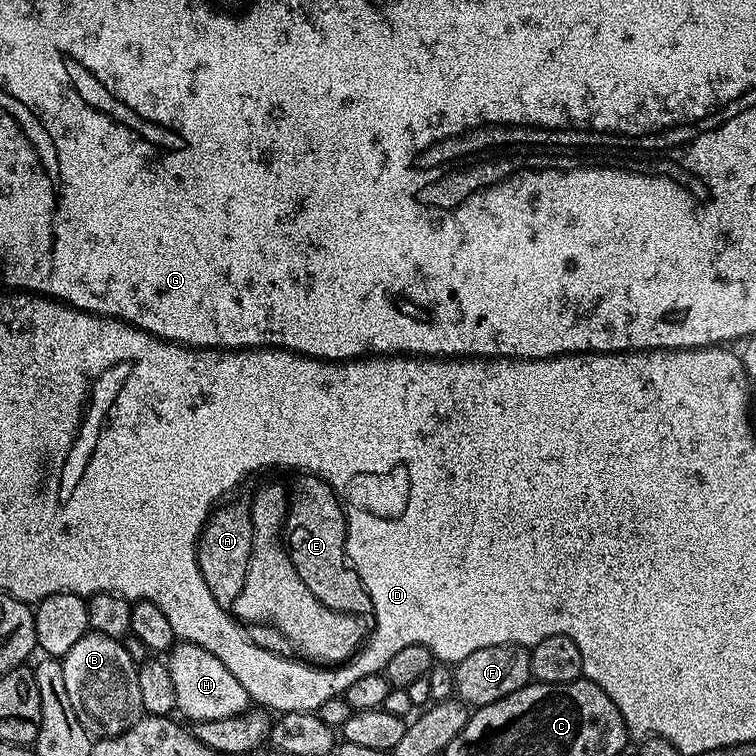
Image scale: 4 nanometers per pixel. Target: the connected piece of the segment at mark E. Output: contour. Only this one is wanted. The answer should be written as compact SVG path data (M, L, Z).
M304 474L299 478L300 489L294 492L286 521L286 547L294 562L294 570L298 570L298 578L306 582L310 594L314 594L322 606L330 606L330 610L351 616L367 617L372 612L370 594L362 586L356 569L346 566L346 509L336 491L320 477Z

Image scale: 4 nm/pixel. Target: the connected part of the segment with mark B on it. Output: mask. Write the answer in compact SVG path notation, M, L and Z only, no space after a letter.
M89 630L82 638L78 638L78 642L74 642L74 646L70 646L70 650L62 658L62 663L66 694L70 694L70 706L74 706L74 714L78 714L78 722L82 722L82 726L93 737L116 736L126 731L141 717L143 704L136 685L137 665L126 654L120 640Z

